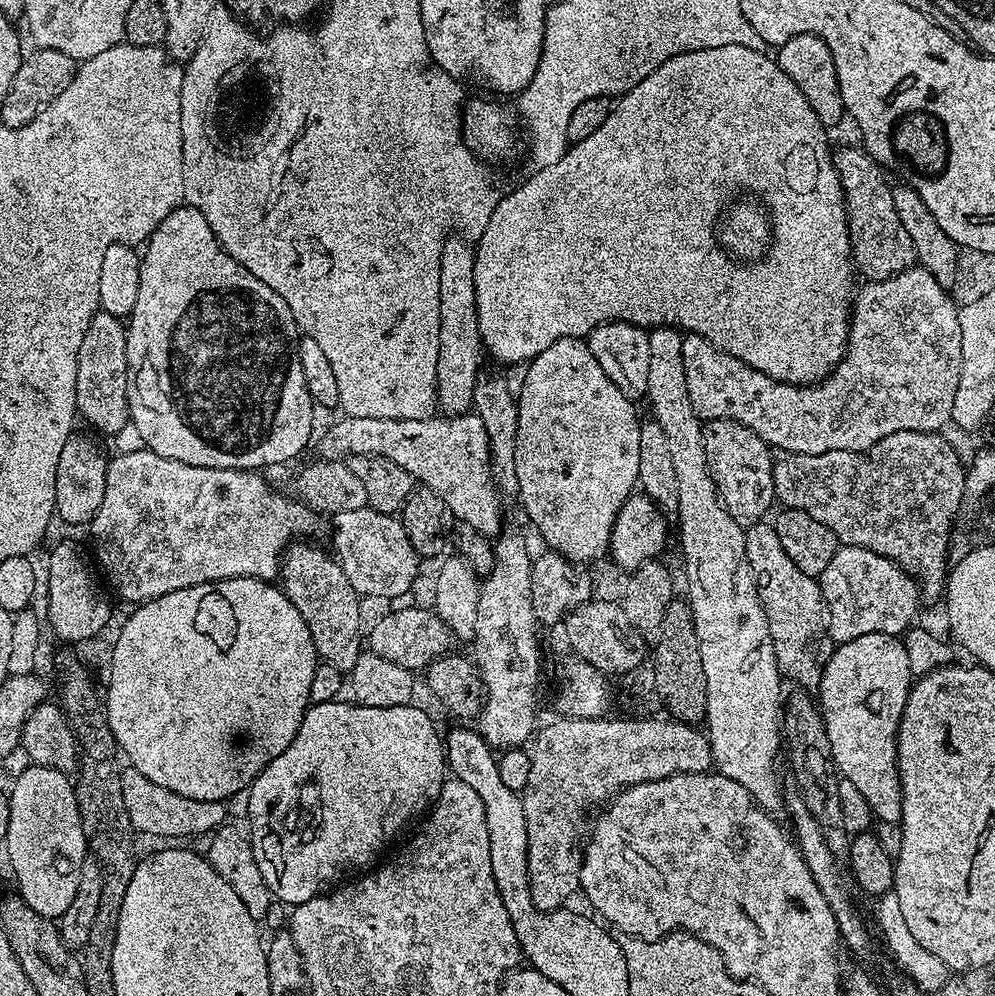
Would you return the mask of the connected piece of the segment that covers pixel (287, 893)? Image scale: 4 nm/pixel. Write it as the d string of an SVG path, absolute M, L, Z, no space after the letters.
M335 699L321 704L312 704L308 711L304 713L302 722L294 734L294 742L290 742L290 746L286 746L286 750L282 750L282 754L278 754L278 758L271 760L258 773L246 792L246 797L248 796L248 824L252 827L250 841L253 856L257 860L258 869L262 872L262 878L265 880L269 893L275 899L277 896L282 903L288 904L287 906L295 906L314 898L321 890L343 881L345 879L343 876L347 872L357 871L356 873L359 873L361 870L367 869L369 867L367 864L395 838L396 831L419 808L425 807L424 809L427 809L430 802L435 801L436 797L440 795L440 785L446 779L446 753L442 736L436 733L431 718L422 709L416 708L417 706L412 704L394 706L393 708L371 708L370 706L361 706L361 704L355 702L340 703L339 699Z

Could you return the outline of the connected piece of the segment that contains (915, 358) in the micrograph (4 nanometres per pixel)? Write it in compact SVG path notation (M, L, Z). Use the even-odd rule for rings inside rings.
M913 266L907 268L905 272L900 272L896 276L888 276L885 280L868 282L864 289L855 293L850 309L850 327L848 330L848 347L846 355L836 365L834 371L823 382L815 386L801 386L799 384L783 384L780 380L770 378L765 372L754 370L748 364L742 363L738 358L734 358L729 352L721 352L715 348L705 336L688 334L684 336L684 365L686 366L686 378L688 379L688 389L690 398L694 406L694 414L698 414L701 421L710 420L737 420L742 426L754 430L768 443L769 449L779 450L781 453L797 452L799 456L821 456L827 452L867 452L869 448L875 446L890 434L899 432L934 432L939 433L940 427L946 425L952 419L954 410L954 394L958 394L958 382L960 381L960 371L962 370L961 354L962 346L958 338L960 334L960 313L957 301L952 301L949 293L926 271L925 268ZM928 328L933 328L936 332L945 332L952 336L952 340L928 340Z

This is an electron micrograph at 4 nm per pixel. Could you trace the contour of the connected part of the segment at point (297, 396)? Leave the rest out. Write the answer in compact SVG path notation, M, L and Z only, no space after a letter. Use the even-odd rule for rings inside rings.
M181 206L173 210L163 222L152 232L142 248L142 259L140 261L140 281L138 282L138 302L134 302L134 310L132 315L126 320L126 362L128 363L128 375L130 377L130 391L128 394L128 402L130 405L130 422L134 426L138 426L138 434L142 438L144 447L154 454L162 454L162 458L170 458L174 462L186 462L190 466L206 466L207 468L250 468L253 470L268 470L271 464L284 464L287 460L292 460L304 447L308 444L308 439L312 436L312 408L314 409L314 401L307 389L306 379L302 374L302 365L299 361L297 352L297 341L288 337L286 333L280 329L280 324L276 321L276 312L274 301L266 298L267 286L258 278L254 278L254 274L250 274L250 270L246 270L238 261L230 255L220 245L220 242L214 230L210 228L210 222L206 222L206 218L197 208L191 206Z

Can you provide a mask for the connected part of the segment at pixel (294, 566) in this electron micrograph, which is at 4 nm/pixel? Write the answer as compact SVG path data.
M296 542L287 549L282 560L282 591L289 596L308 623L310 638L314 638L314 650L323 663L337 668L342 674L350 674L354 670L354 662L358 662L362 651L362 628L360 632L360 604L361 597L350 586L350 578L342 570L339 561L308 542Z

